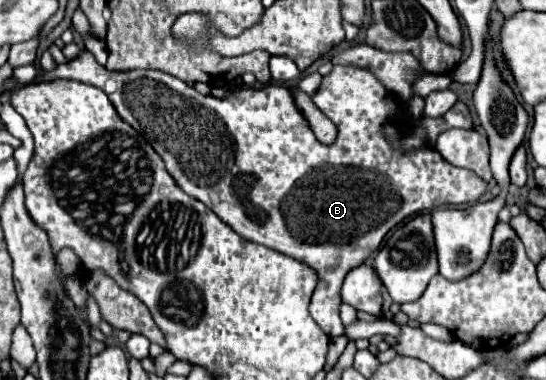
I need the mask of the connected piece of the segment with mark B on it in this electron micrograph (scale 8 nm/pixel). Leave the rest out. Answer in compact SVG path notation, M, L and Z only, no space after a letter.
M88 50L74 60L60 64L54 72L44 72L36 80L40 82L52 78L78 80L96 88L104 88L106 80L114 78L118 88L110 94L110 102L114 104L116 112L152 144L174 176L176 184L186 194L204 202L244 240L284 252L290 258L302 260L316 272L318 300L312 300L310 314L328 336L344 334L340 320L340 290L346 272L358 264L364 264L368 256L378 250L390 228L412 214L428 212L444 204L476 202L488 190L488 182L478 178L478 174L466 168L450 166L432 148L412 152L394 150L384 138L382 126L388 123L399 129L406 126L407 123L398 118L400 104L392 94L386 94L386 88L368 70L356 66L334 66L334 70L324 76L318 92L312 96L315 105L324 110L324 114L338 128L338 138L332 146L316 140L310 124L296 108L290 90L284 86L238 88L226 98L218 100L214 96L198 94L192 86L162 70L106 70Z

